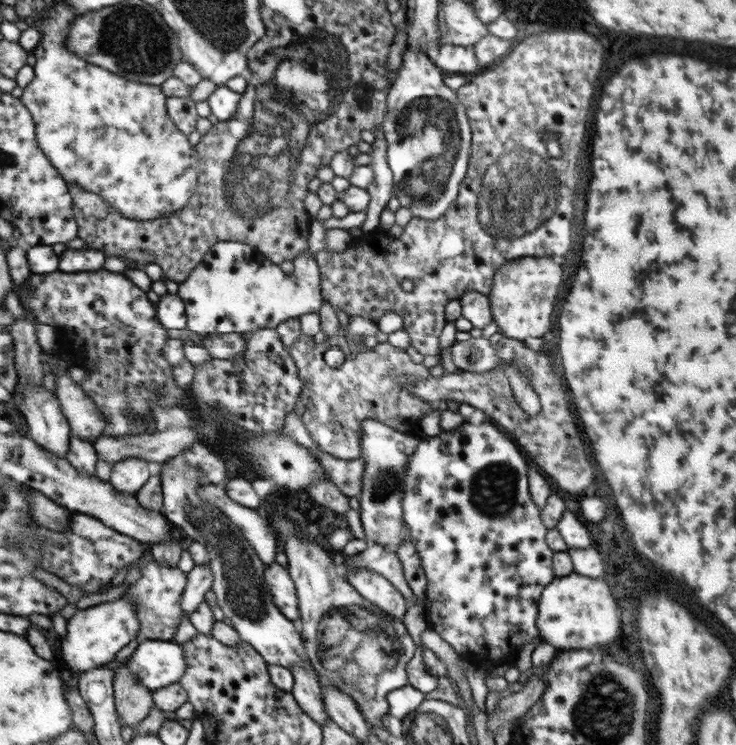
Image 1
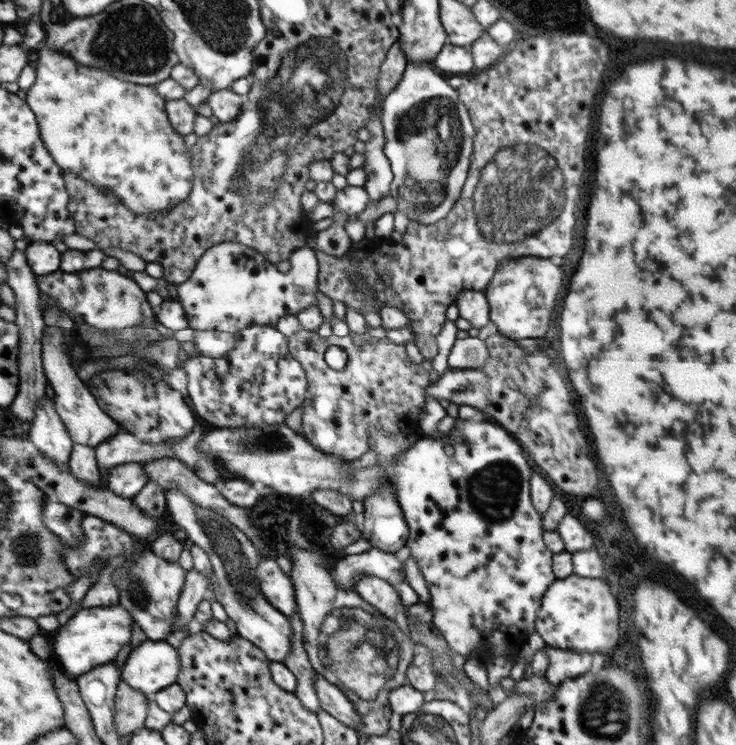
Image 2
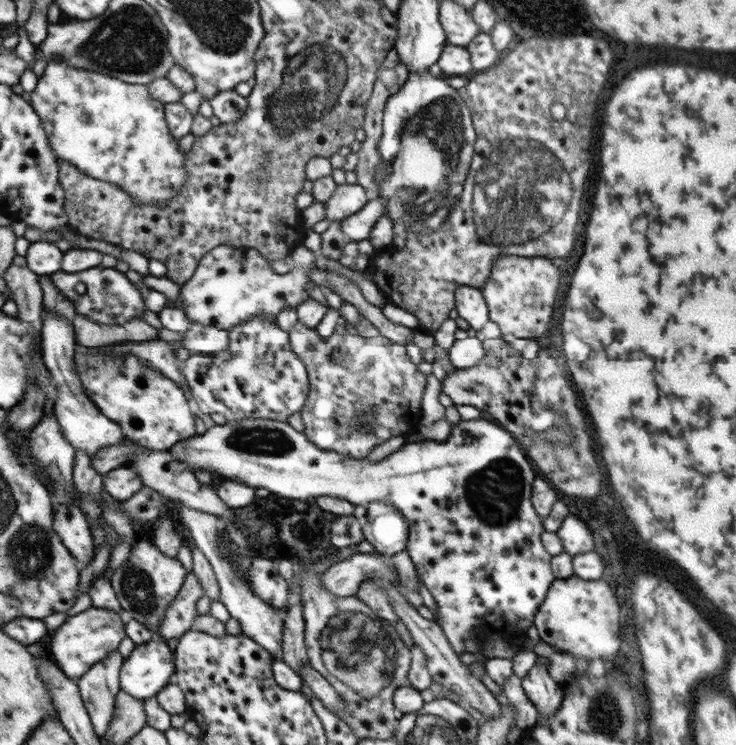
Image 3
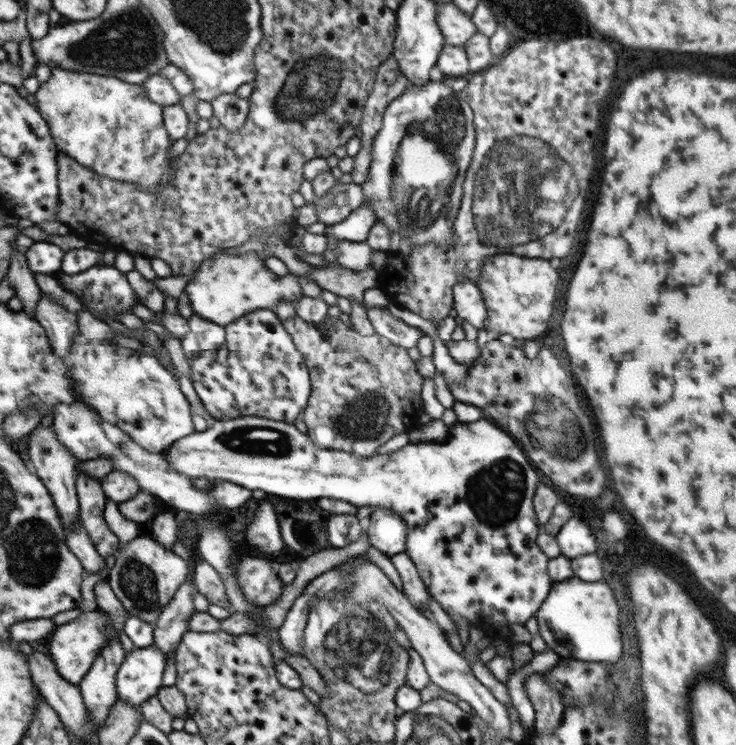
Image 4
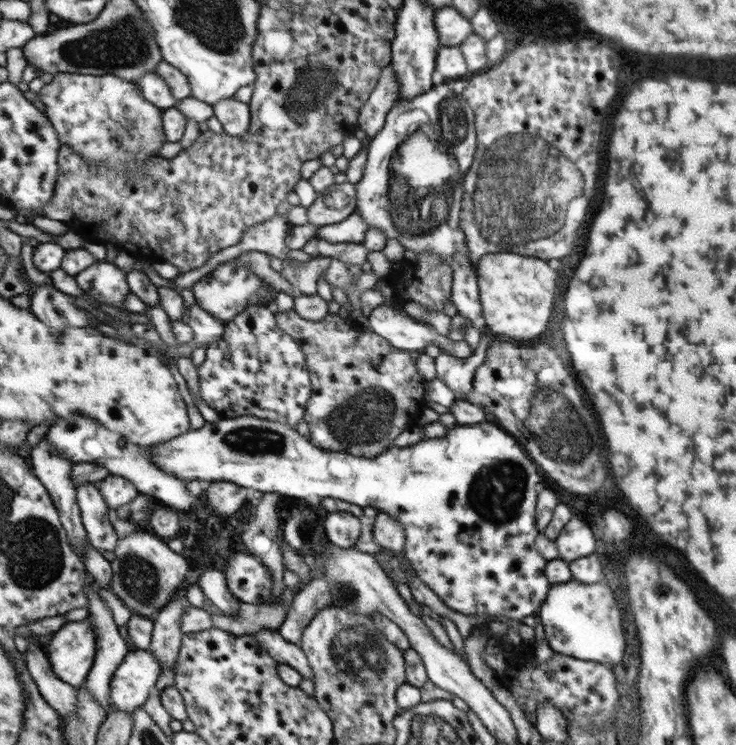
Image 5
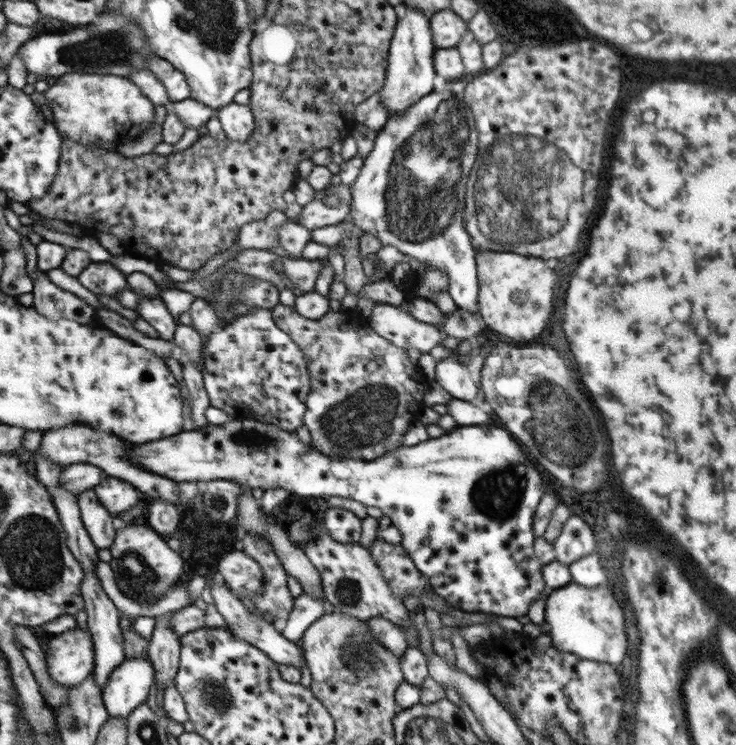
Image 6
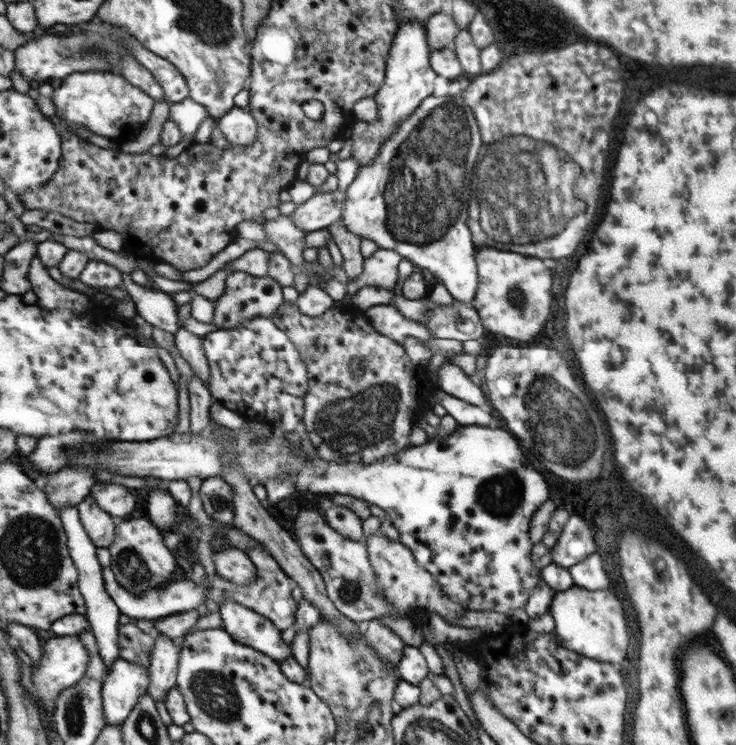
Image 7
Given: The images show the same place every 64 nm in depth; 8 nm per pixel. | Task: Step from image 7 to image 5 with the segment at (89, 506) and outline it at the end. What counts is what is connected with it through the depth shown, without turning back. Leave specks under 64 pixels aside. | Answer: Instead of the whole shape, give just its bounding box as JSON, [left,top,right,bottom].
[77,483,120,552]

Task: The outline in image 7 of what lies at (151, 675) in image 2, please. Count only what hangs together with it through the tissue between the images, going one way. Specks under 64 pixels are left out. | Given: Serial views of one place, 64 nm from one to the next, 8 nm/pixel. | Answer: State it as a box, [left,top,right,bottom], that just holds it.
[103,658,151,725]

